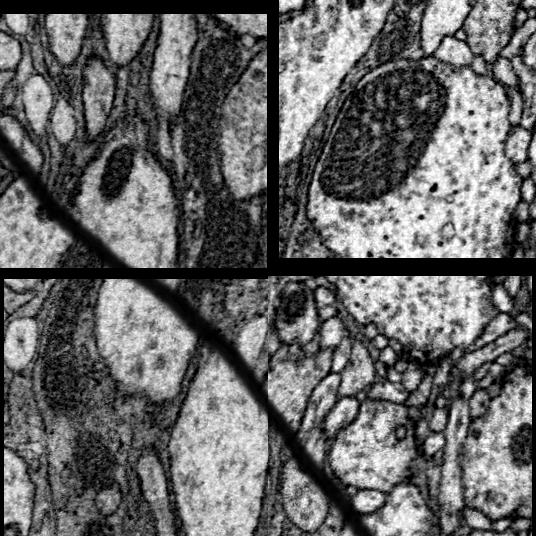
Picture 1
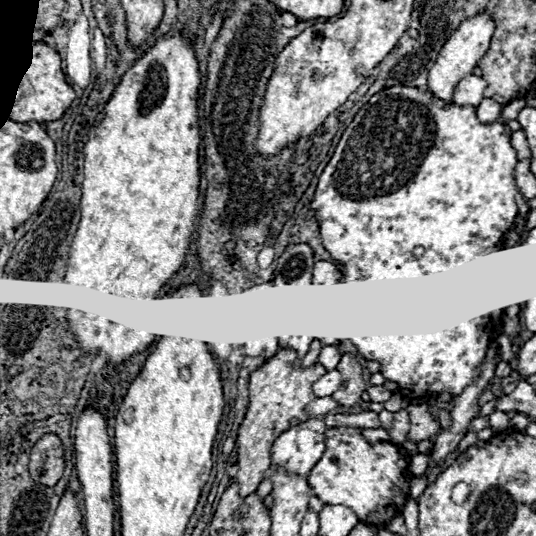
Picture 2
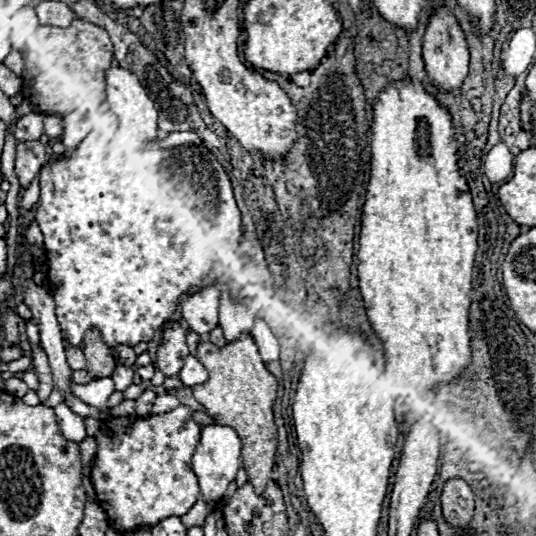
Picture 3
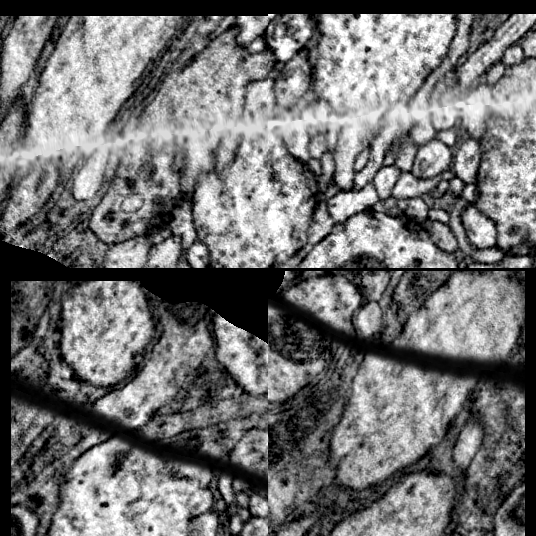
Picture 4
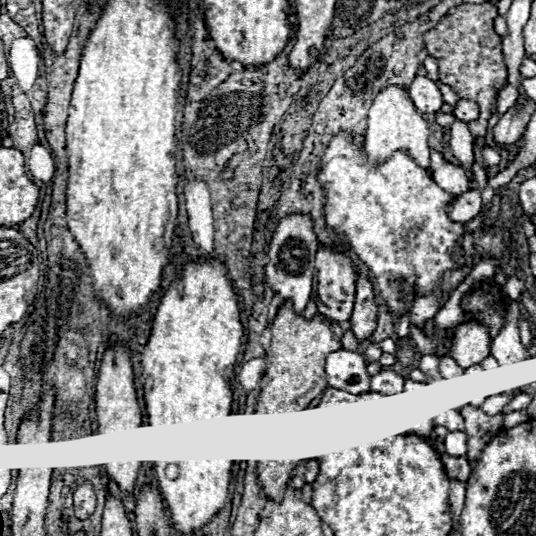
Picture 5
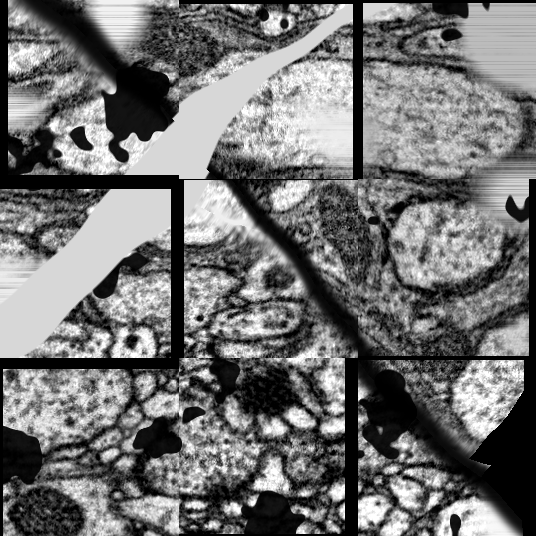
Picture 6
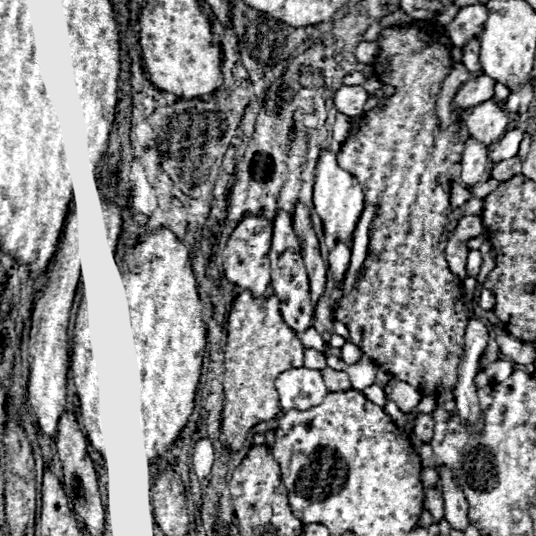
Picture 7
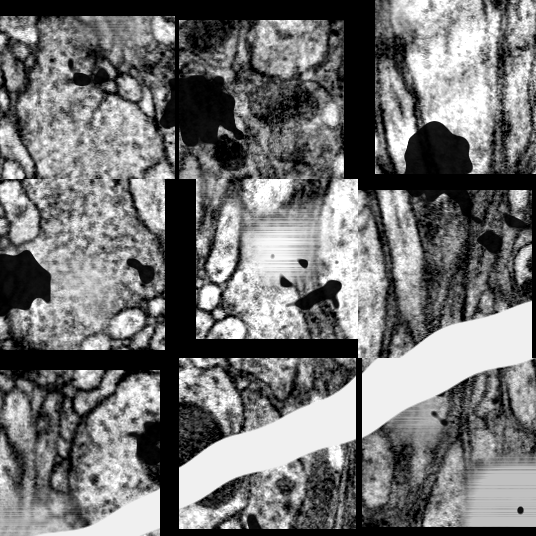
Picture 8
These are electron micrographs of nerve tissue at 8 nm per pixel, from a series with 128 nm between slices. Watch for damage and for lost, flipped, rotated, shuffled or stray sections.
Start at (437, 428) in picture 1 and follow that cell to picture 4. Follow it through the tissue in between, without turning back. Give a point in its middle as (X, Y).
(323, 225)

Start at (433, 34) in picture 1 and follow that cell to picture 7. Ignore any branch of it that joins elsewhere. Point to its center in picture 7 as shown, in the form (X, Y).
(338, 197)

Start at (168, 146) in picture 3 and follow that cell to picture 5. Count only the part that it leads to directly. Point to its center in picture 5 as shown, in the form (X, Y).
(395, 217)

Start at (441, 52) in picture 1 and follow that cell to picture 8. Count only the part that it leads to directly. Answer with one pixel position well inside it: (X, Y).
(127, 88)

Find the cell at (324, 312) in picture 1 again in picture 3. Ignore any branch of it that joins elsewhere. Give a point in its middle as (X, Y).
(200, 311)

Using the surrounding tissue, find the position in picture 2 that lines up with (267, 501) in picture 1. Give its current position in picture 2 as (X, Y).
(196, 528)

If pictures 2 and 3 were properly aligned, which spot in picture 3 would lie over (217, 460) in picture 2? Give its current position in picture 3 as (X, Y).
(294, 465)

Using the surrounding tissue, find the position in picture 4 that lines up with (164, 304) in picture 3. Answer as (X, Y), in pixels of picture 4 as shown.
(315, 51)

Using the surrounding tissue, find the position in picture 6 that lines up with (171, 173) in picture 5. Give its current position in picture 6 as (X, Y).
(285, 171)

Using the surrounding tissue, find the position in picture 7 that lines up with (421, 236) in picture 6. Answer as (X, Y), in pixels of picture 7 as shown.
(174, 65)

